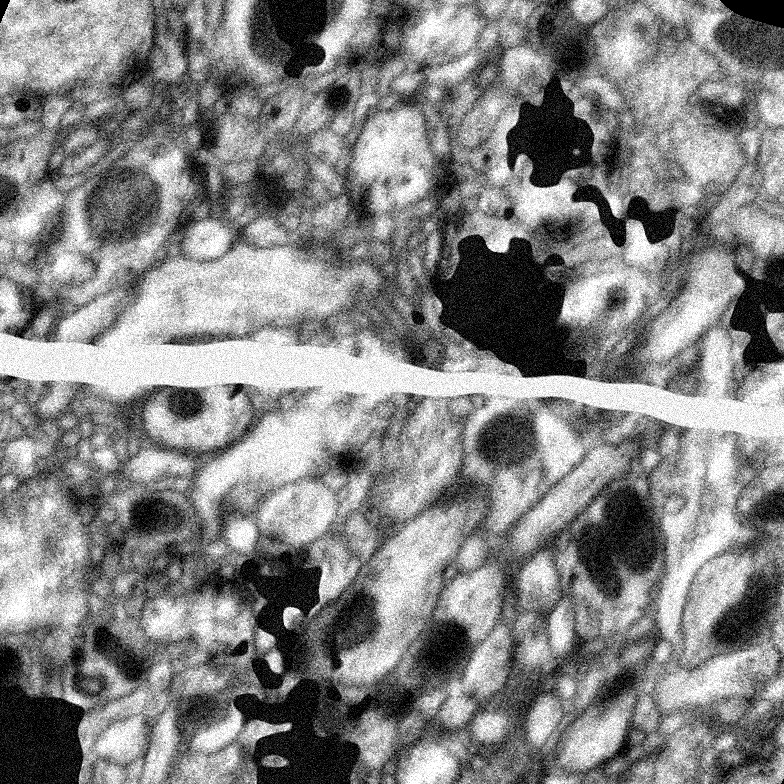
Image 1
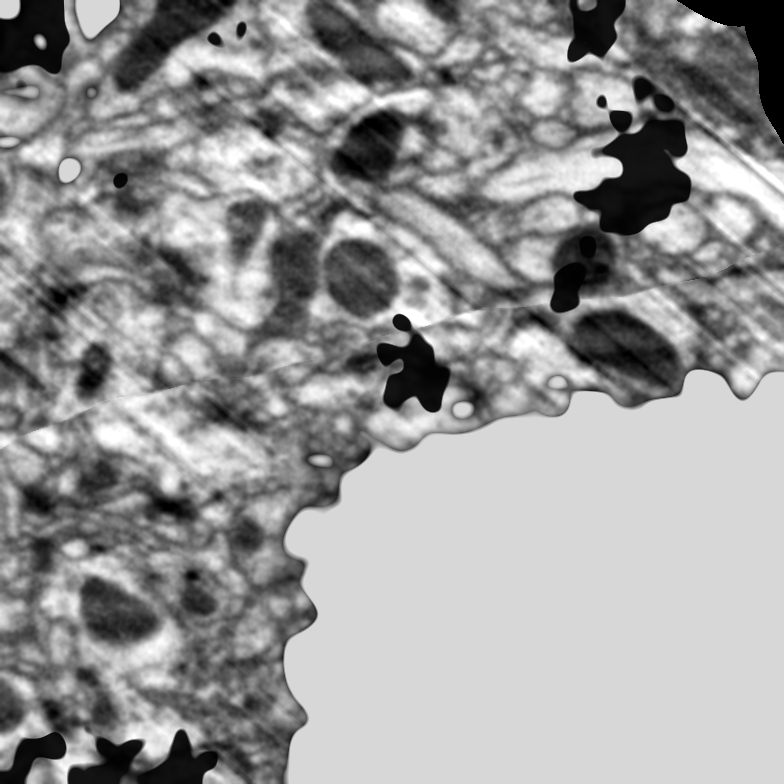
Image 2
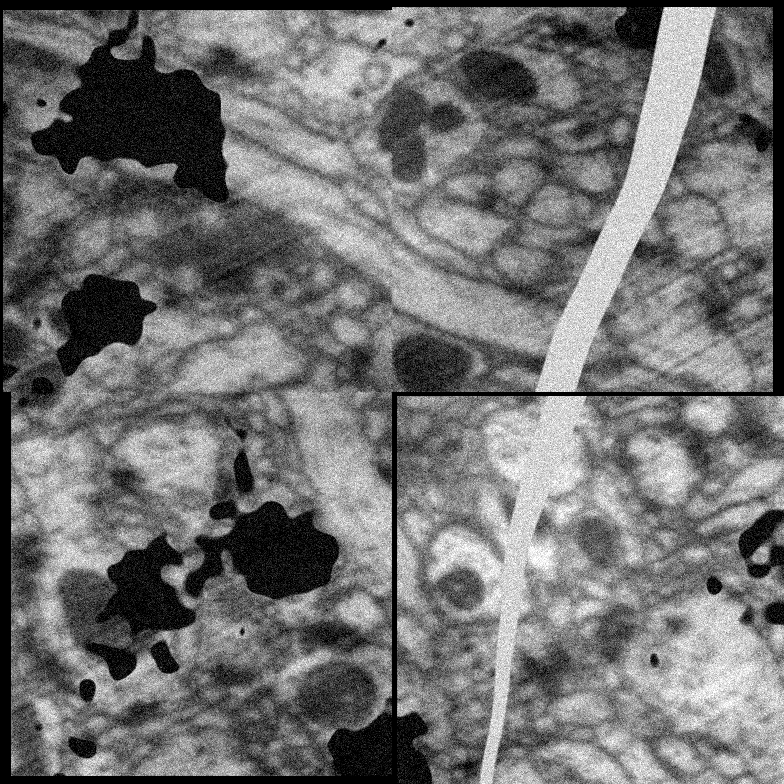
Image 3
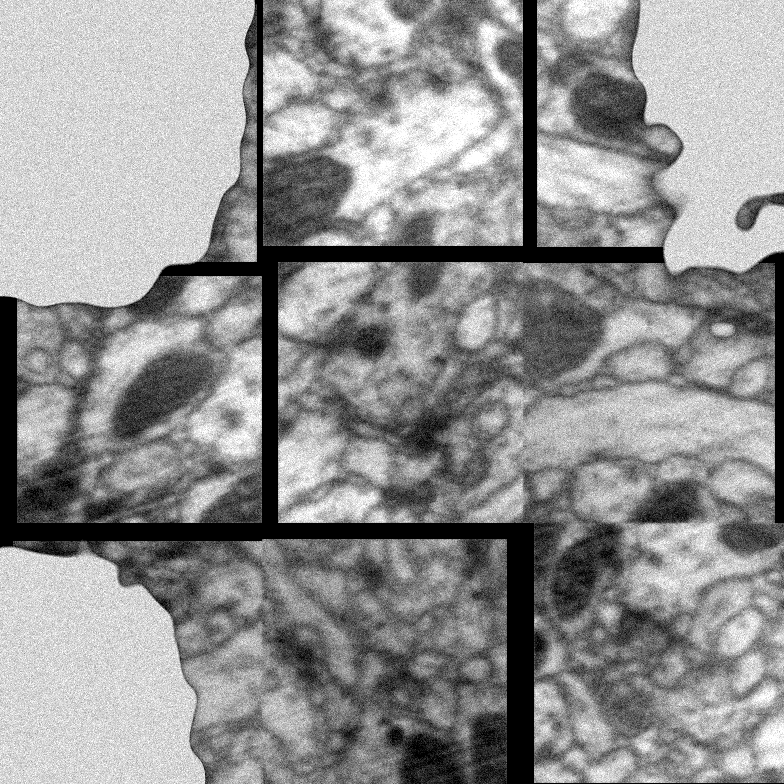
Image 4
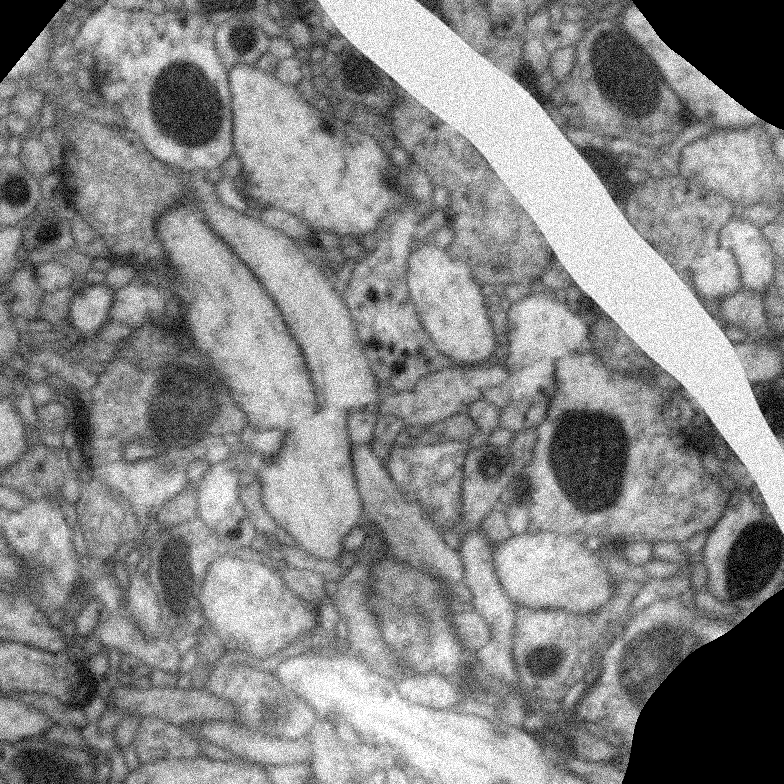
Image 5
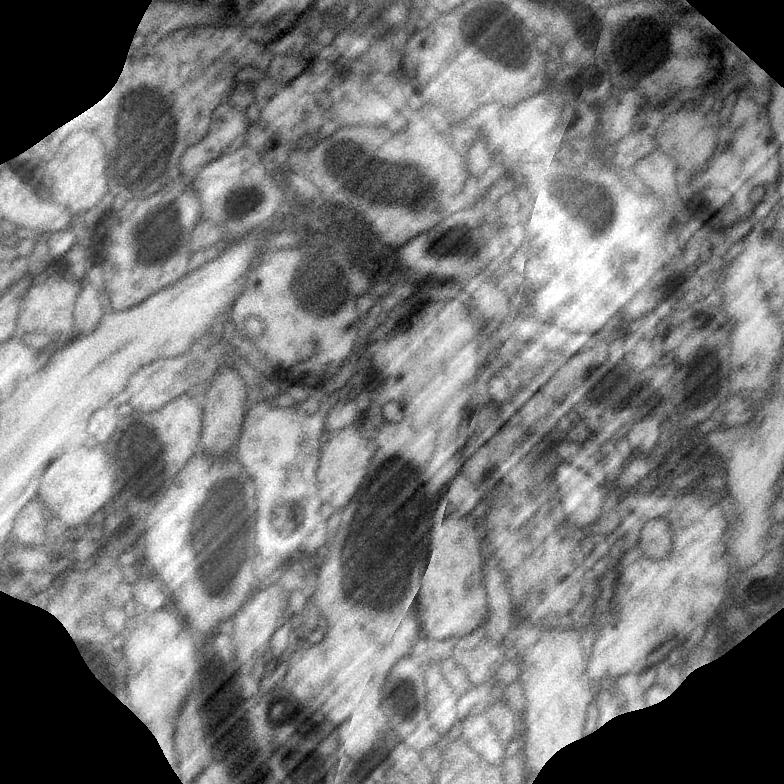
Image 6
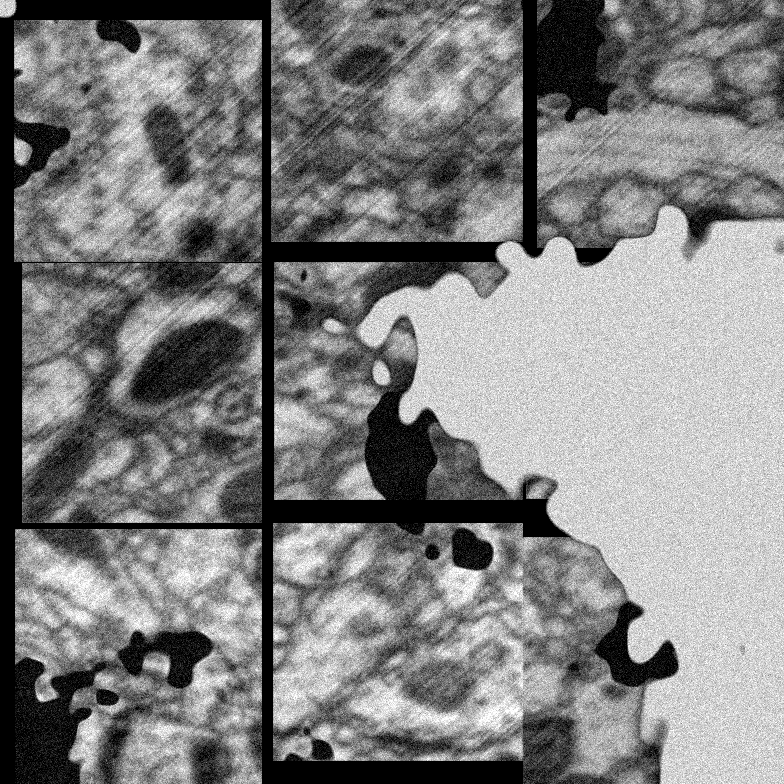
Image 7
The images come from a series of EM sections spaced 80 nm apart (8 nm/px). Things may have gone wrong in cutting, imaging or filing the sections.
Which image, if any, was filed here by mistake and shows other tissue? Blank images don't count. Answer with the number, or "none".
5

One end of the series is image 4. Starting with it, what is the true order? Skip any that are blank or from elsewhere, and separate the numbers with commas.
4, 6, 7, 2, 1, 3

